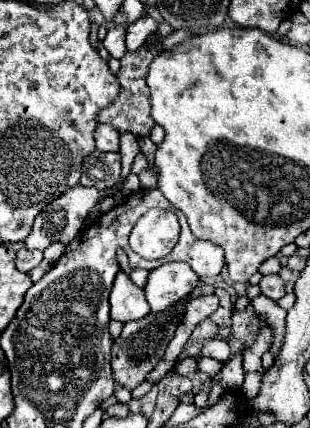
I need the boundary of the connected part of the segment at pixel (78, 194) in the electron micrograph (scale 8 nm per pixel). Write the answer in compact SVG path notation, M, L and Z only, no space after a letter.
M74 185L70 191L64 191L58 199L54 199L52 203L48 203L36 217L34 221L34 227L30 231L30 235L24 239L24 247L30 251L30 249L46 249L50 243L54 241L60 241L60 243L68 243L72 241L80 229L84 227L84 219L88 217L90 209L100 201L102 197L102 191L94 189L94 187L82 187L82 185Z

